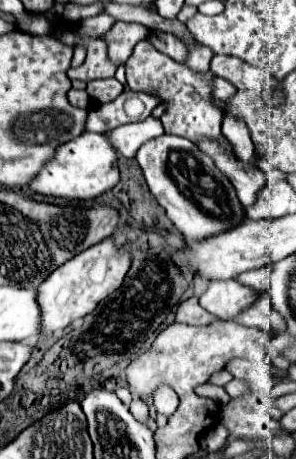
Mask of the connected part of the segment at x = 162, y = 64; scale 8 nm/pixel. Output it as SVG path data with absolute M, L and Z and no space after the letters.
M144 39L133 49L132 57L126 67L126 79L128 79L128 85L132 91L144 91L144 93L156 95L160 99L160 103L166 105L166 111L160 117L166 133L186 137L194 143L212 141L212 139L220 141L224 137L222 129L220 129L224 115L210 101L212 73L206 73L206 75L194 73L188 67L170 59L168 55L160 53L148 39Z

